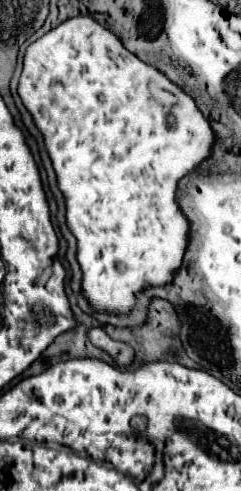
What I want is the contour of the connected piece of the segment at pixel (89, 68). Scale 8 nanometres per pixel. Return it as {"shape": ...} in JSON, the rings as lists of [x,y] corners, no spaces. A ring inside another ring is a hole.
{"shape":[[[87,16],[65,20],[29,44],[17,92],[33,116],[37,130],[43,134],[57,174],[57,186],[65,196],[65,220],[77,238],[83,296],[95,312],[129,314],[139,292],[151,286],[171,284],[183,266],[191,232],[179,210],[177,184],[211,156],[215,132],[209,120],[181,86],[139,60],[111,30]],[[156,88],[171,92],[179,102],[169,106],[155,98],[152,90]]]}

